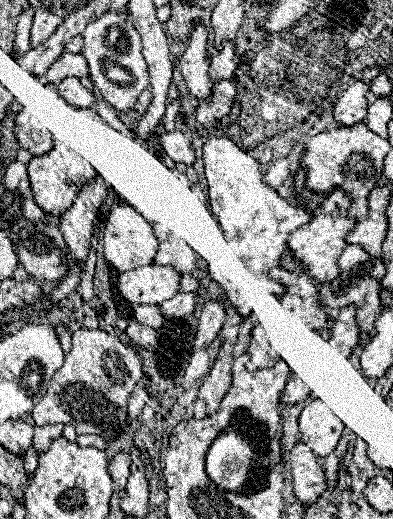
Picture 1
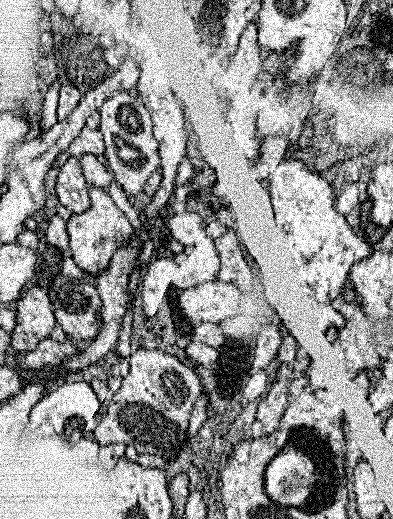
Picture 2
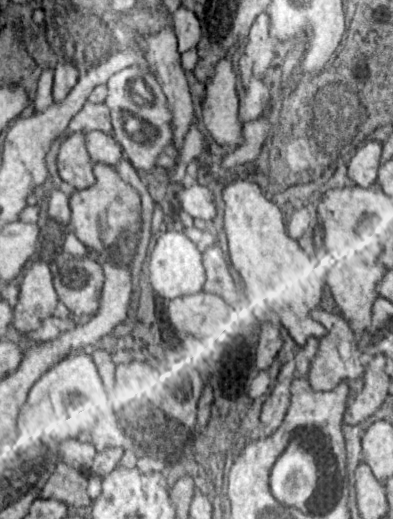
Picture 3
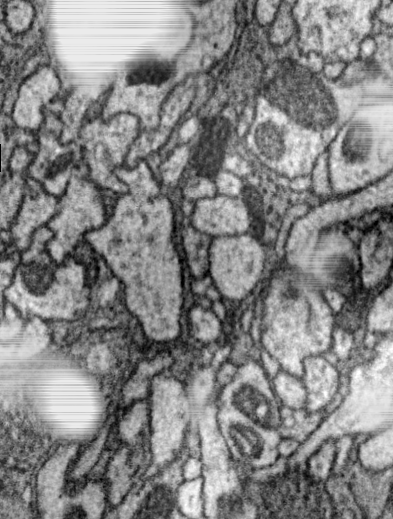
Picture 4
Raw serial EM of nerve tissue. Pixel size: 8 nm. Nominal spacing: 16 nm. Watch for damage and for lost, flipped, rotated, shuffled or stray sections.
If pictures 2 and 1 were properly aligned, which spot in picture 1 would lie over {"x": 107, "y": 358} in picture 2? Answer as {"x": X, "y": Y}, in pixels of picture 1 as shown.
{"x": 70, "y": 300}

